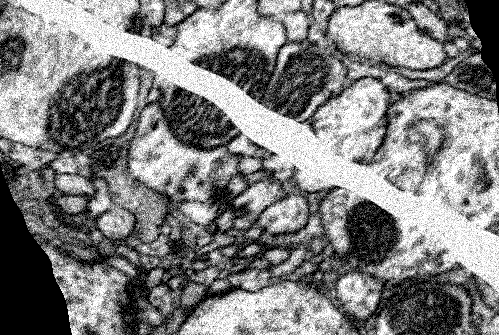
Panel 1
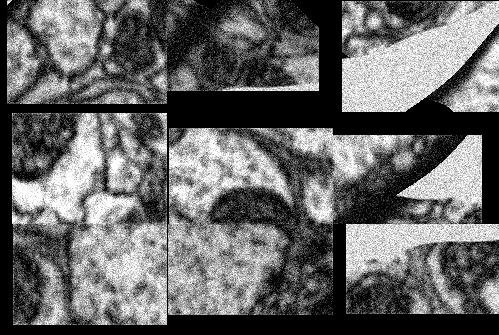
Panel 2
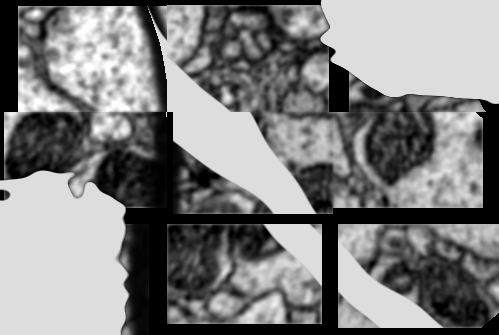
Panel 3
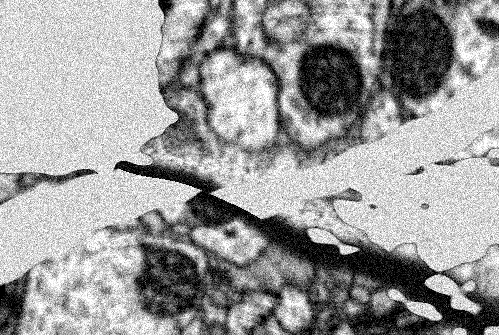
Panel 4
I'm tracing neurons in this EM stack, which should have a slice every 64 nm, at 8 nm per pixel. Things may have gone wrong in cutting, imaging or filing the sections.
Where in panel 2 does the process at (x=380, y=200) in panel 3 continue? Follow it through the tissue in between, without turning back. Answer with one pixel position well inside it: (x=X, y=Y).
(x=109, y=131)

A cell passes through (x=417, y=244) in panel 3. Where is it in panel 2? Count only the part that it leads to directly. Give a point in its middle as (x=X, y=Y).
(x=142, y=155)

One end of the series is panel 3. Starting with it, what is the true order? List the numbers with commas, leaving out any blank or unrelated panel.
3, 4, 1, 2

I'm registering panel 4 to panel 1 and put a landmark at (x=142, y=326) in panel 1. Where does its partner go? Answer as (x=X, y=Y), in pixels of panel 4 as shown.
(x=403, y=319)

